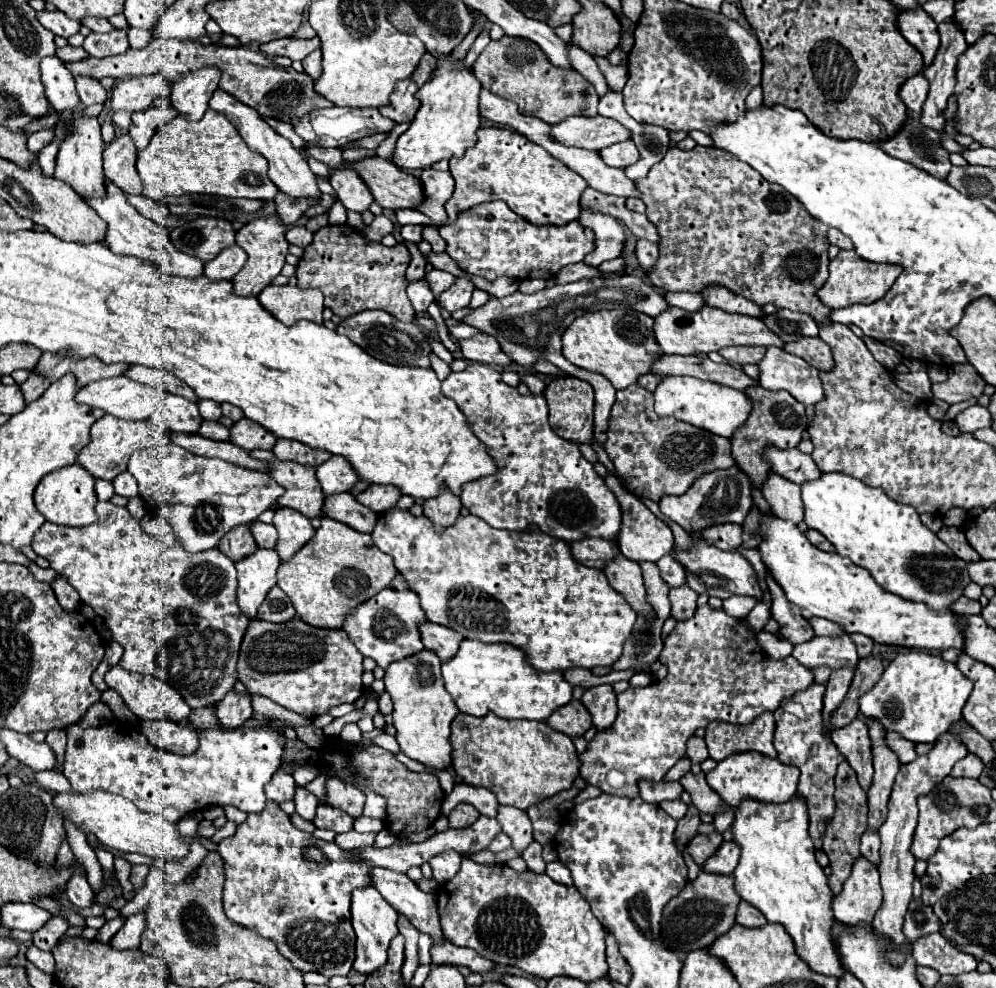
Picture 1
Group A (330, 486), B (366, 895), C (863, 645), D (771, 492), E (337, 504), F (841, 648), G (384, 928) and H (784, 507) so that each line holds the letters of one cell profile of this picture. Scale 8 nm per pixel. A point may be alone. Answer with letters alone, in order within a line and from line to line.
A
B G
C
D H
E
F

